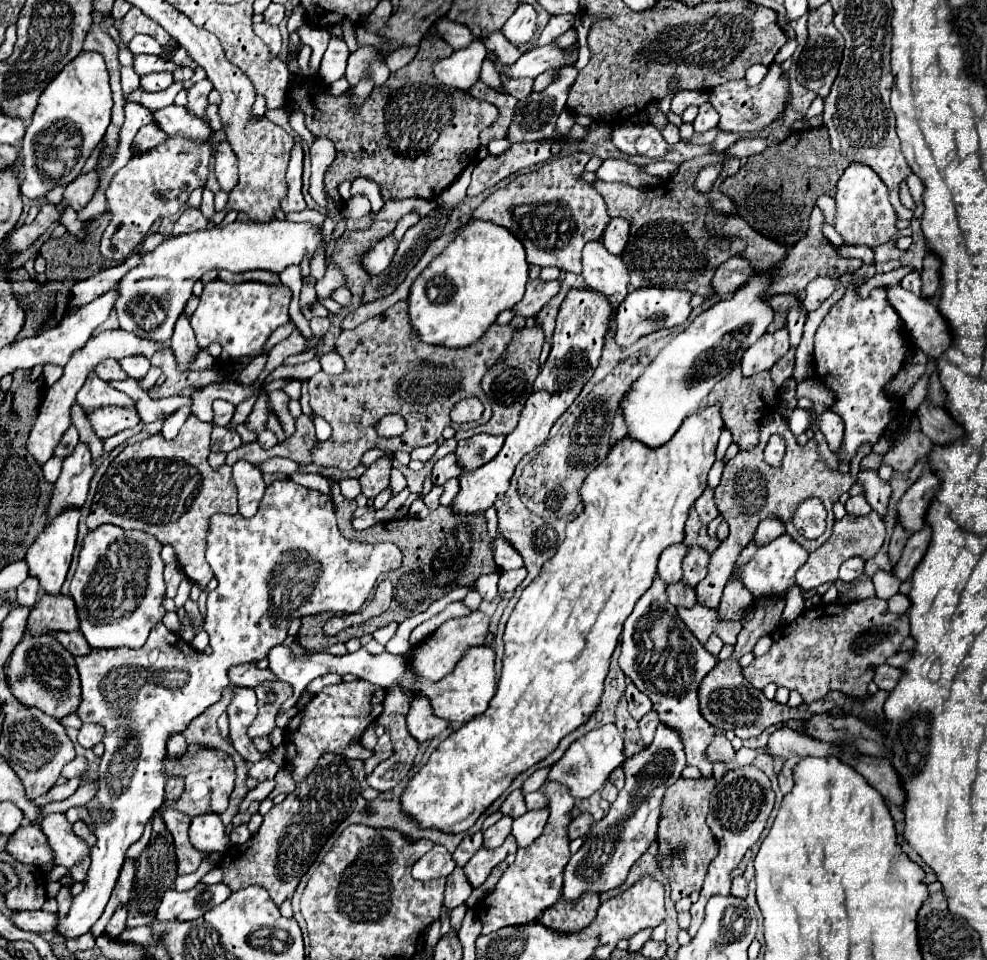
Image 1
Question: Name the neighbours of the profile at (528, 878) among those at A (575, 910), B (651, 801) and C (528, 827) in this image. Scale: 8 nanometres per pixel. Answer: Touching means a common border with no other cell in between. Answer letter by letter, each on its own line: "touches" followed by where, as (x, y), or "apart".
A: touches (549, 908)
B: touches (564, 870)
C: touches (540, 834)

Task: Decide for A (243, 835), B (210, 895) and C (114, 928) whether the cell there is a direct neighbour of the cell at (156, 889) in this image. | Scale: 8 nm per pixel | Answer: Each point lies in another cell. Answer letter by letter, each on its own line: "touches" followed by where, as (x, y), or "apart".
A: apart
B: touches (159, 902)
C: touches (127, 915)

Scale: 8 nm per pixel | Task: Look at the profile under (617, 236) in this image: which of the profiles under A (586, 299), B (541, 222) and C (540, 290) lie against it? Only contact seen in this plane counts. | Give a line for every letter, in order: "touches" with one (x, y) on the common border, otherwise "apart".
A: apart
B: touches (606, 228)
C: apart

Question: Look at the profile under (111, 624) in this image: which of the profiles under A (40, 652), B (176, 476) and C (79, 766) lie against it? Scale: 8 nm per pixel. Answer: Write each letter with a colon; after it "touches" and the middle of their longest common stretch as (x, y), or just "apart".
A: apart
B: touches (129, 529)
C: apart

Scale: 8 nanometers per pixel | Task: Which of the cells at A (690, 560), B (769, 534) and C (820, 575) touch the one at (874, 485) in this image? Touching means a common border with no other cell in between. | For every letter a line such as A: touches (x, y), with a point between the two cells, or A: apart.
A: apart
B: apart
C: touches (877, 513)

